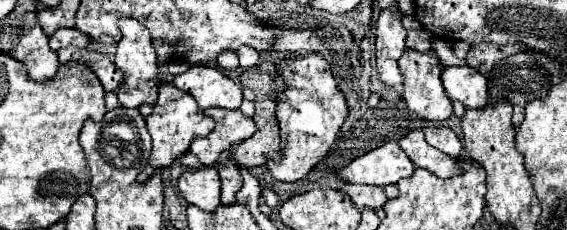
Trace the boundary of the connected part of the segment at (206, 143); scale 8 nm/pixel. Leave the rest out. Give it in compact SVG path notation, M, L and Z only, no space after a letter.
M213 107L203 113L215 119L215 129L207 137L191 143L191 153L195 153L203 165L213 165L223 151L227 151L231 145L249 139L257 131L255 123L241 111Z

